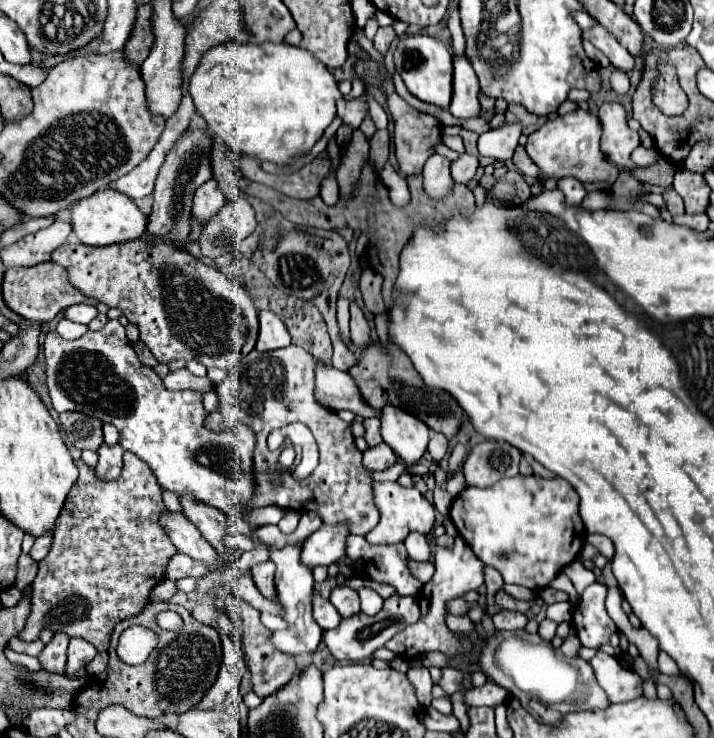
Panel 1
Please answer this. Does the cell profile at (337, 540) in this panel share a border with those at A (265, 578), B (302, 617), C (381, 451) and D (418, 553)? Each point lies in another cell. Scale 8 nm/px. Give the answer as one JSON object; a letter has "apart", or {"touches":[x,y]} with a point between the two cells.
{"A":"apart","B":{"touches":[300,558]},"C":"apart","D":"apart"}

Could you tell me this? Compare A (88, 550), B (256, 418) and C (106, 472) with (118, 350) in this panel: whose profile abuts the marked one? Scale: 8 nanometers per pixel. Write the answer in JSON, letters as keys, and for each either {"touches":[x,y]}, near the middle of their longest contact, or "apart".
{"A":{"touches":[148,465]},"B":{"touches":[213,429]},"C":{"touches":[121,446]}}

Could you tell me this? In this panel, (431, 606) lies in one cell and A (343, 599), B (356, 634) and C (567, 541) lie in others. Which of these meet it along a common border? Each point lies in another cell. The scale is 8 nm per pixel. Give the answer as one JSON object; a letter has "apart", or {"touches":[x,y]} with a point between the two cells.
{"A":"apart","B":{"touches":[401,631]},"C":{"touches":[471,549]}}

